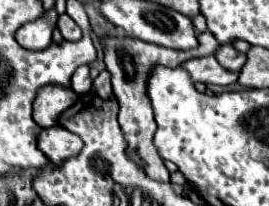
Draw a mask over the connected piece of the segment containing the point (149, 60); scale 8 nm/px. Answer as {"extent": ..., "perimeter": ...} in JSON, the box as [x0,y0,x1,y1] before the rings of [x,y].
{"extent":[104,32,218,182],"perimeter":[[[202,32],[197,36],[200,46],[196,50],[188,50],[188,52],[176,52],[170,48],[162,48],[156,44],[148,44],[142,40],[134,40],[134,38],[106,38],[104,42],[104,62],[106,62],[106,70],[112,74],[112,88],[114,88],[114,96],[120,104],[120,112],[118,112],[118,122],[120,128],[124,132],[124,138],[128,142],[126,154],[128,158],[136,160],[146,176],[150,176],[152,180],[158,182],[170,182],[170,174],[162,162],[162,158],[158,156],[158,150],[154,146],[154,132],[156,132],[156,122],[154,122],[154,114],[152,114],[152,106],[148,102],[148,96],[144,94],[144,78],[148,78],[148,70],[156,64],[164,64],[164,66],[180,66],[180,62],[194,58],[194,56],[208,56],[214,54],[218,50],[218,40],[214,38],[212,32]]]}

